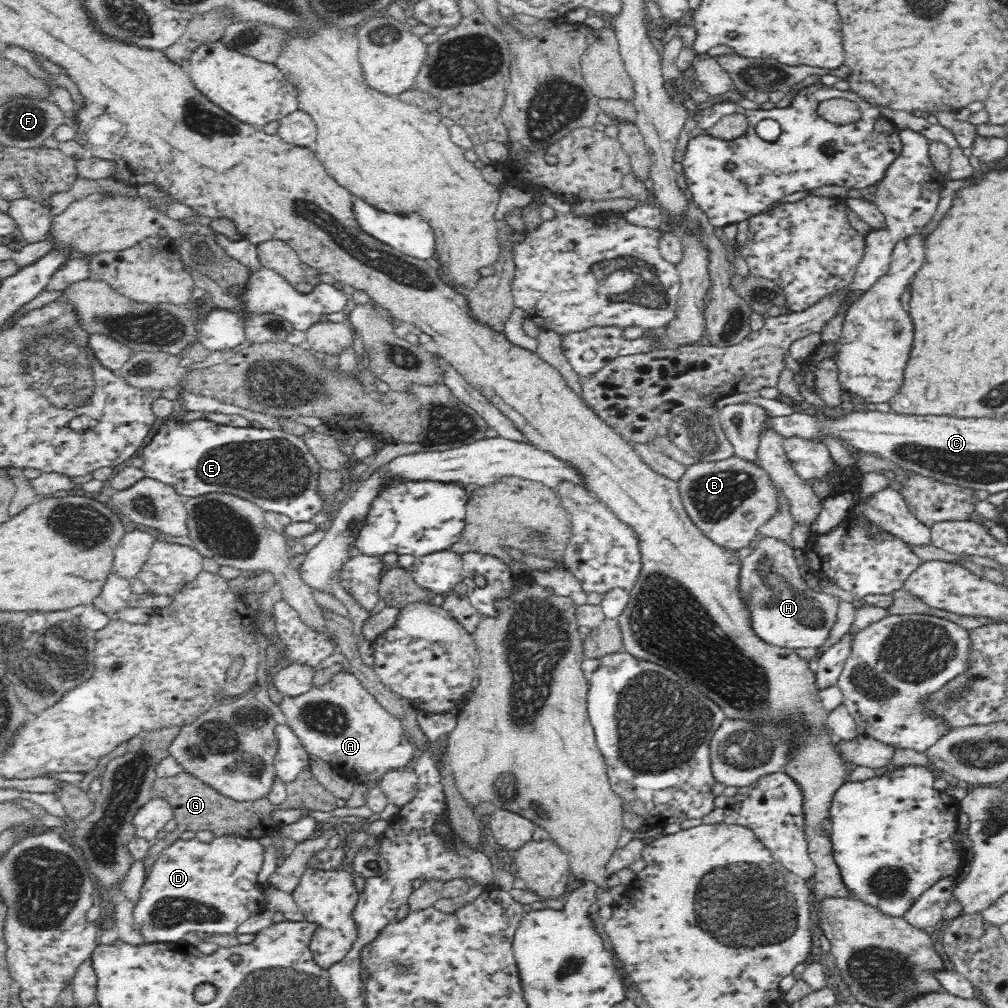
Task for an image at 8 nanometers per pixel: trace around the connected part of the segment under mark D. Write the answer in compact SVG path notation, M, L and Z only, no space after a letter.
M221 836L209 843L199 839L181 840L166 846L148 869L139 899L133 904L135 925L148 943L176 943L188 932L206 932L215 937L233 936L236 928L250 915L266 910L264 890L269 885L258 882L258 873L264 862L265 847L256 839Z

